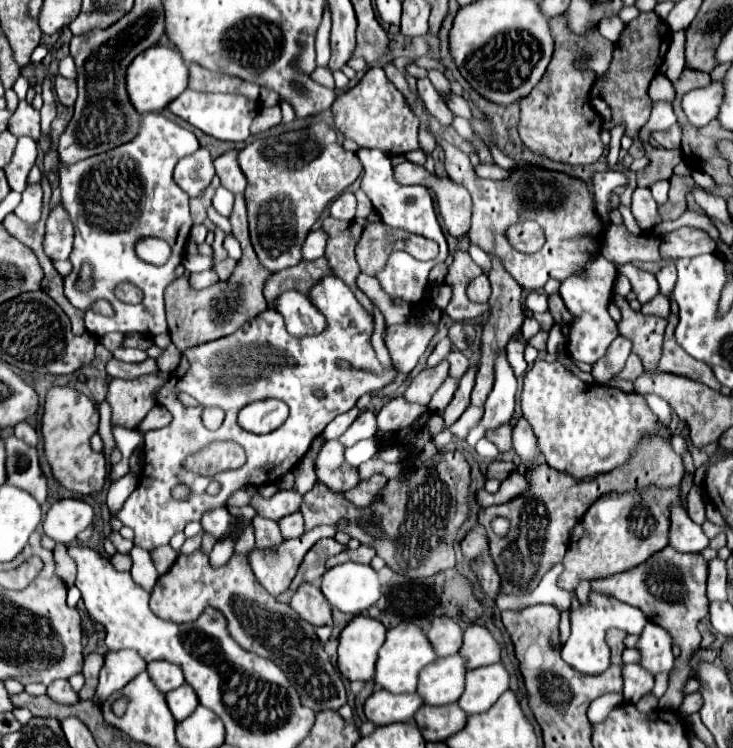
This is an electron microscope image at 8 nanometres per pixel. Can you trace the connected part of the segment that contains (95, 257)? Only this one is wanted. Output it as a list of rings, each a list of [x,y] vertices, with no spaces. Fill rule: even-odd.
[[[145,114],[137,140],[117,146],[109,152],[85,158],[71,166],[57,166],[61,204],[67,210],[75,226],[73,244],[73,272],[65,278],[65,296],[75,308],[89,308],[97,298],[105,298],[113,304],[113,318],[85,316],[85,328],[93,336],[101,338],[109,332],[121,332],[125,336],[147,334],[157,336],[167,332],[163,292],[175,282],[175,268],[185,256],[185,242],[191,230],[189,196],[173,182],[173,168],[179,158],[193,154],[199,148],[195,134],[187,127],[179,126],[163,118],[163,114]],[[155,236],[167,240],[173,250],[173,262],[153,266],[135,256],[133,244],[137,238]],[[83,264],[91,266],[93,286],[89,290],[77,290],[79,270]],[[123,282],[131,282],[143,292],[139,304],[125,304],[117,300],[115,288]]]

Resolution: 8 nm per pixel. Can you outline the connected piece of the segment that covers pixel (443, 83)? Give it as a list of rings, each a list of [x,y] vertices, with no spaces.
[[[429,70],[429,80],[437,88],[439,94],[443,94],[443,96],[451,94],[451,84],[449,84],[449,80],[439,70]]]

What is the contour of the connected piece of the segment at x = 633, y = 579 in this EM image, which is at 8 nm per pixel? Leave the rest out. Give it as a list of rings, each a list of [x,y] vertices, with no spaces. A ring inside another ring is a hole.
[[[667,546],[663,552],[653,554],[645,564],[633,568],[633,572],[625,572],[621,576],[611,576],[611,580],[597,580],[597,584],[591,584],[593,592],[613,596],[625,604],[637,606],[645,612],[645,616],[665,628],[673,642],[681,646],[681,656],[675,660],[675,668],[669,676],[669,688],[659,700],[661,710],[677,710],[683,702],[683,686],[693,676],[691,658],[699,650],[701,634],[697,630],[699,620],[703,620],[709,614],[709,600],[705,596],[707,588],[707,560],[701,554],[681,554],[675,548]]]

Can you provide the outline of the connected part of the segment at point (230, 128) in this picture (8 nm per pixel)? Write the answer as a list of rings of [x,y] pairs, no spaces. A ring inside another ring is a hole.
[[[187,88],[181,96],[177,96],[171,104],[169,110],[187,120],[191,126],[203,130],[205,134],[217,138],[217,140],[227,140],[227,142],[243,142],[249,138],[249,126],[251,120],[257,116],[257,102],[241,96],[241,94],[207,94],[207,92],[197,92]]]

